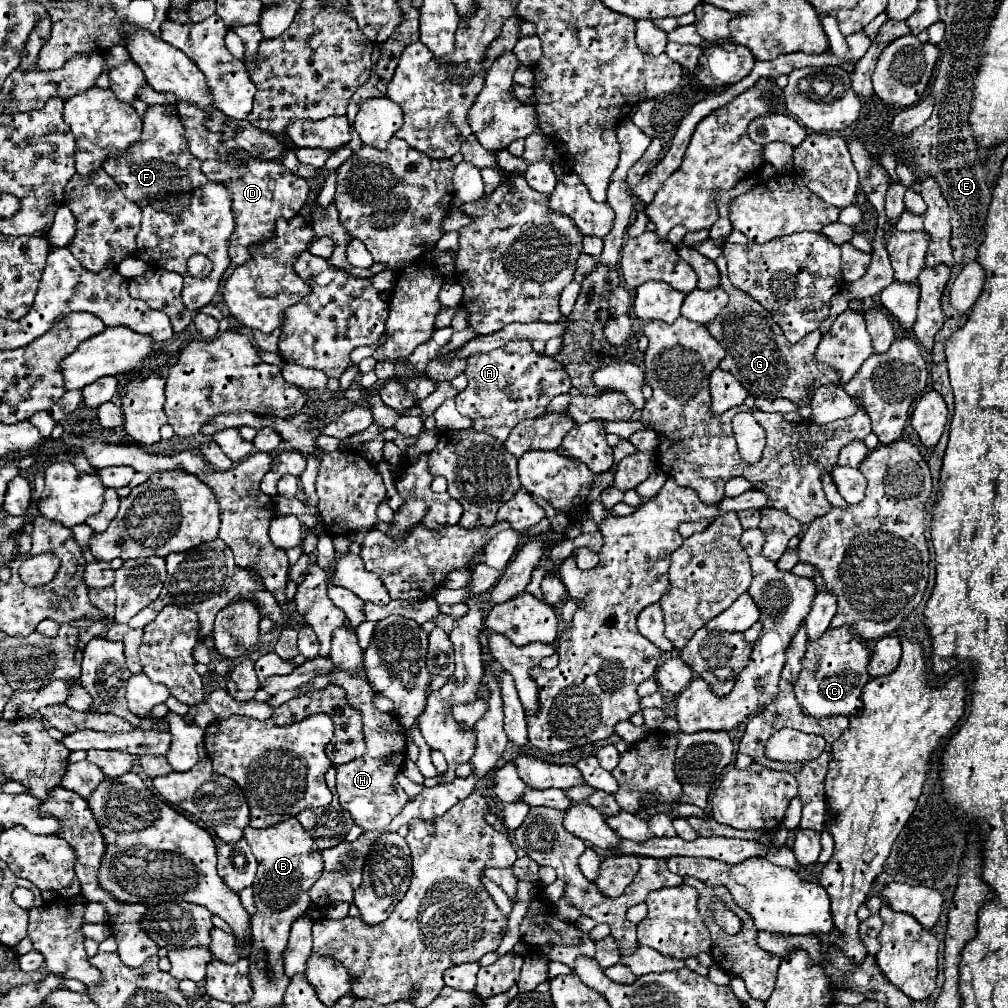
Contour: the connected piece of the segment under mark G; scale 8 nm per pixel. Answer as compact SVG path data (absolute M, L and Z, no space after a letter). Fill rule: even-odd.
M720 255L714 263L720 269L722 289L730 297L724 311L714 321L710 321L706 325L708 331L712 333L712 337L718 339L720 345L728 353L720 361L720 369L730 371L744 385L744 389L756 399L760 397L760 399L770 399L772 401L772 399L778 399L778 397L786 397L786 399L790 399L798 405L808 405L818 387L838 381L838 373L832 367L816 363L812 359L812 353L816 351L820 339L828 333L828 329L834 323L836 315L840 315L842 311L848 309L850 295L848 295L846 289L842 289L840 293L836 293L836 297L832 297L830 315L816 331L812 331L808 337L800 339L800 343L790 343L784 337L782 329L772 319L772 315L760 303L756 303L756 299L752 299L748 293L736 289L730 283L730 277L728 277L728 271L726 271L726 259Z

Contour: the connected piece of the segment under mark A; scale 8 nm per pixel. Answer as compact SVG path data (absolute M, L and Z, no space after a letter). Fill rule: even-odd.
M512 341L490 353L468 357L464 375L468 377L468 387L456 395L456 409L472 421L474 431L488 433L498 443L508 439L516 423L544 415L548 403L572 387L564 367L554 357L536 353L530 341Z

